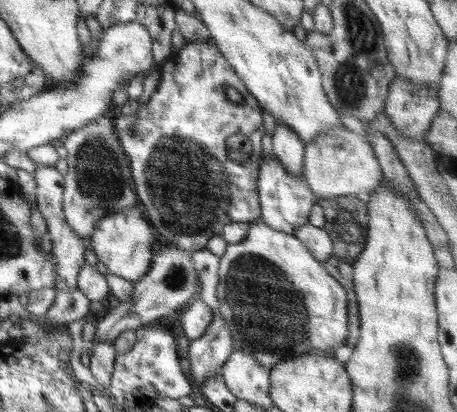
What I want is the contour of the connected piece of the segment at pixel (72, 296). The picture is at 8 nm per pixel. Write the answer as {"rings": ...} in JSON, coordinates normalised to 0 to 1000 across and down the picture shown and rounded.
{"rings":[[[171,699],[120,711],[120,735],[101,755],[92,779],[103,791],[125,791],[195,769],[199,733]]]}

